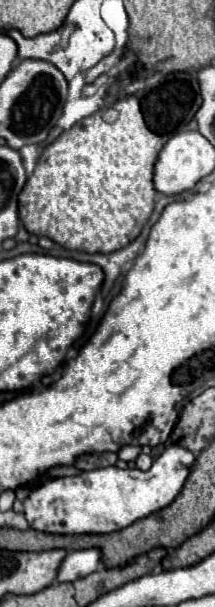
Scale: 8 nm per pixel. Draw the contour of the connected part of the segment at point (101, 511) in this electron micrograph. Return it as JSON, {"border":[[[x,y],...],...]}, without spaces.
{"border":[[[169,445],[151,465],[149,471],[103,467],[83,471],[73,477],[49,479],[43,485],[31,489],[25,505],[25,517],[29,525],[45,533],[113,533],[137,519],[143,519],[155,511],[165,509],[181,491],[189,471],[195,463],[195,455],[179,445]]]}

